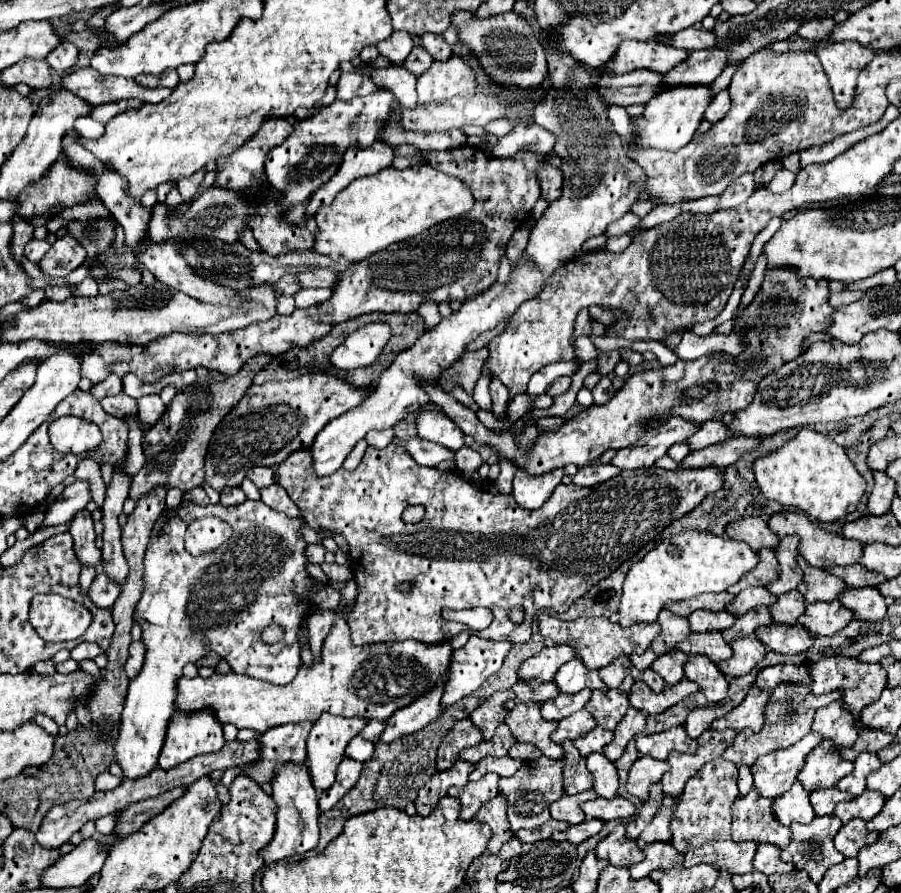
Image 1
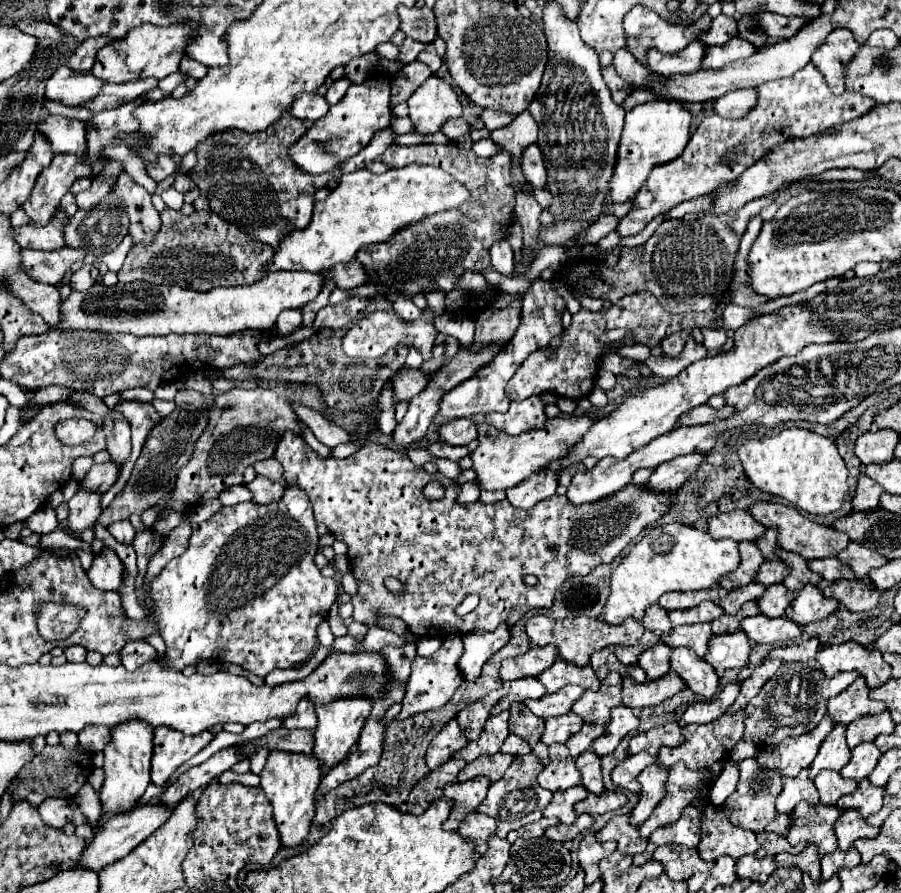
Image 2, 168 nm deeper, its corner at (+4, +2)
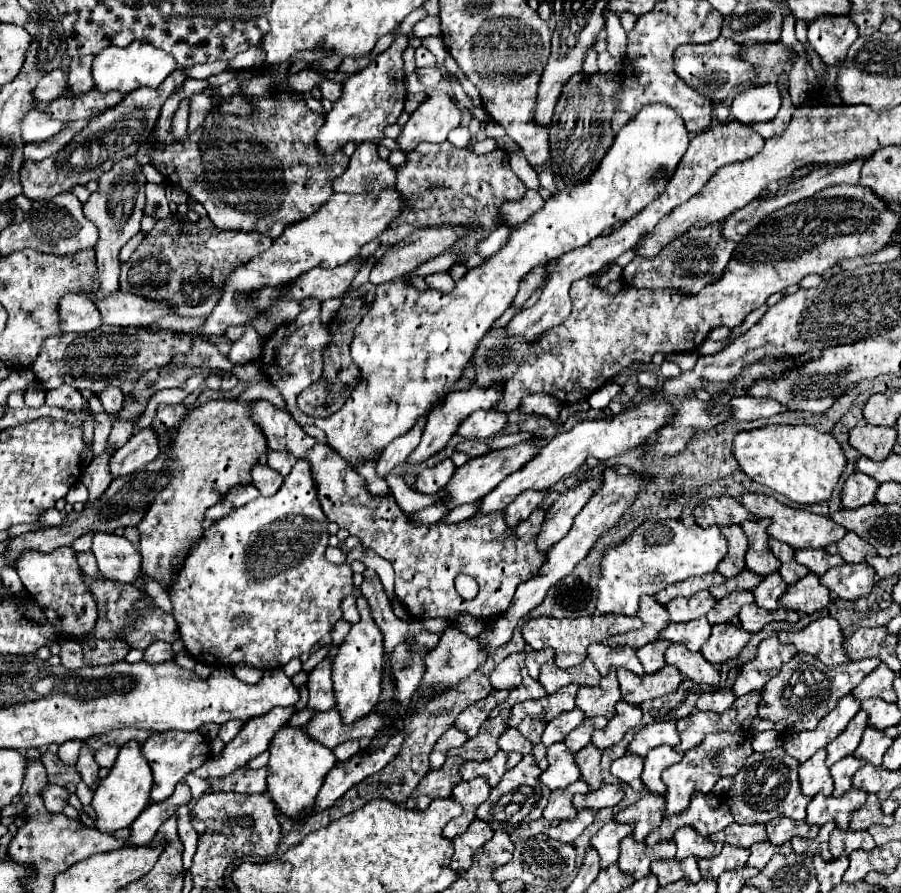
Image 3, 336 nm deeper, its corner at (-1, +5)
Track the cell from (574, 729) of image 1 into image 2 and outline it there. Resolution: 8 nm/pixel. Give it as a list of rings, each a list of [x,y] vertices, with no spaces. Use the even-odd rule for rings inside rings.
[[[568,712],[566,716],[558,716],[558,718],[550,718],[546,720],[546,728],[542,732],[542,742],[546,746],[550,744],[564,744],[574,732],[578,732],[582,728],[584,720],[574,714],[574,712]]]

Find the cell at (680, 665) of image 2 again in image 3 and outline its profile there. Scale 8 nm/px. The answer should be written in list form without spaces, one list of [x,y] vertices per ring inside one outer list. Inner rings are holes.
[[[671,645],[665,653],[665,661],[669,665],[675,665],[685,679],[691,679],[695,683],[705,683],[711,687],[719,685],[719,669],[713,667],[701,651],[689,651],[685,645]]]

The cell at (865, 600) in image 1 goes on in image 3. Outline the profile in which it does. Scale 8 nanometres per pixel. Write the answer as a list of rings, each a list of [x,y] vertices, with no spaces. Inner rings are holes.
[[[867,563],[861,565],[841,565],[831,567],[823,577],[819,577],[821,583],[839,595],[839,599],[845,601],[857,601],[861,597],[867,597],[871,589],[875,587],[875,569]]]

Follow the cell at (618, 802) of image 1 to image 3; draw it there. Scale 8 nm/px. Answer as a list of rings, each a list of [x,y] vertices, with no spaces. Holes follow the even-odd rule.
[[[603,785],[597,791],[589,791],[587,795],[575,795],[573,805],[577,809],[603,809],[603,807],[613,807],[623,799],[623,789],[619,785]]]

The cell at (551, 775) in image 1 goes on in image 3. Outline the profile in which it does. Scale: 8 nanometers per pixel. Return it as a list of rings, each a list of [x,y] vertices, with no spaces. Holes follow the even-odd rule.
[[[531,753],[523,755],[519,765],[509,769],[503,775],[503,779],[499,781],[499,785],[491,789],[487,801],[483,801],[477,807],[477,817],[485,819],[493,827],[493,831],[507,831],[507,833],[511,833],[513,829],[517,829],[523,823],[539,819],[543,815],[543,809],[545,809],[545,805],[549,801],[549,793],[551,793],[551,789],[539,781],[541,773],[543,771],[539,769],[539,765],[535,765],[533,755]]]

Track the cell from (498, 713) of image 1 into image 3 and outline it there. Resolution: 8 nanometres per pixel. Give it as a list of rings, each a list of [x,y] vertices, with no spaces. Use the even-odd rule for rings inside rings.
[[[493,691],[489,697],[477,701],[475,705],[467,707],[455,721],[455,727],[463,733],[467,733],[469,737],[475,737],[479,733],[479,727],[483,725],[483,721],[489,717],[489,713],[503,701],[507,699],[509,691]]]

